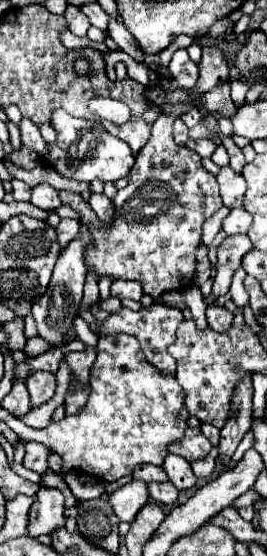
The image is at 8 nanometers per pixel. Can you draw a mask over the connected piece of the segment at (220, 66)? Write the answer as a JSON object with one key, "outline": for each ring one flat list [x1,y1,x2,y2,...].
{"outline":[[202,48,198,81,194,88,182,91,193,97,200,97,222,82,228,82,228,62,224,54,216,48]]}

